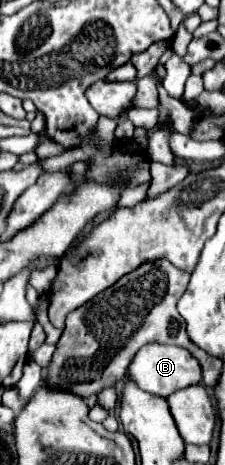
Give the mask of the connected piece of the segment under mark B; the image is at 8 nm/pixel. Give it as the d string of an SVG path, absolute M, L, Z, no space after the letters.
M168 344L142 346L136 352L132 364L128 366L128 374L142 390L156 394L156 396L164 396L164 398L170 396L172 392L176 392L178 388L184 388L188 384L198 384L202 380L198 360L192 354L188 354L188 350L184 350L180 346L168 346Z

